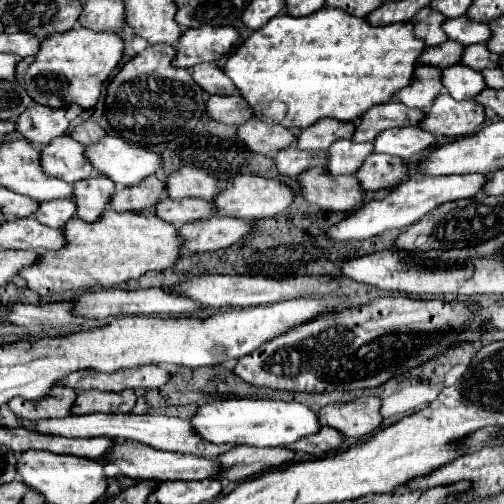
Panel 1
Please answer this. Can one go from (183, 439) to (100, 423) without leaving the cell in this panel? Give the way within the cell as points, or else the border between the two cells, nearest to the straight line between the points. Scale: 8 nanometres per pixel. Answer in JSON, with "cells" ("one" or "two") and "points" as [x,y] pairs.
{"cells":"one","points":[[143,433]]}

